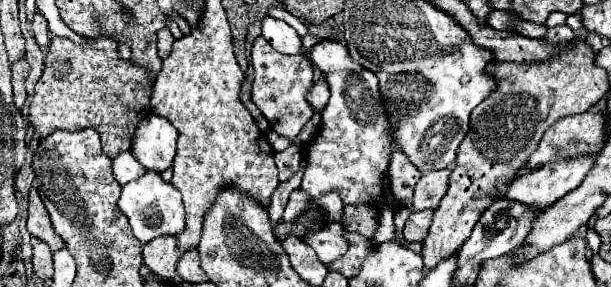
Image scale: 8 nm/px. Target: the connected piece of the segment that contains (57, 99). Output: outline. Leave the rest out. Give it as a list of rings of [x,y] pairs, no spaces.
[[[108,37],[88,39],[86,47],[74,45],[68,39],[52,39],[44,59],[44,73],[36,85],[28,113],[28,121],[38,139],[46,139],[56,129],[78,131],[96,127],[108,157],[114,159],[118,153],[130,151],[134,123],[138,125],[150,113],[152,81],[148,81],[142,67],[132,67],[130,61],[122,61],[116,51],[118,43]]]

